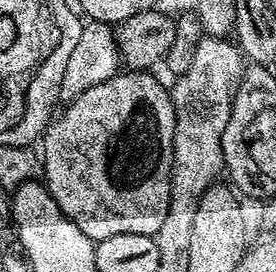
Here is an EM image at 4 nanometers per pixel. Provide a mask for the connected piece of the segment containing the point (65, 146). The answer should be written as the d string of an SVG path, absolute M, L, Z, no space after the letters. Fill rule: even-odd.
M127 70L125 73L117 73L110 80L106 80L94 88L81 93L80 96L68 103L66 112L62 116L51 122L46 128L40 140L40 156L44 168L44 182L47 189L52 193L56 205L66 216L84 233L88 238L95 241L107 239L113 235L123 235L124 233L136 233L137 235L157 236L160 225L164 225L164 217L168 217L168 201L170 200L170 170L172 169L172 149L174 148L174 130L176 121L174 120L174 100L171 92L154 76L149 70Z

